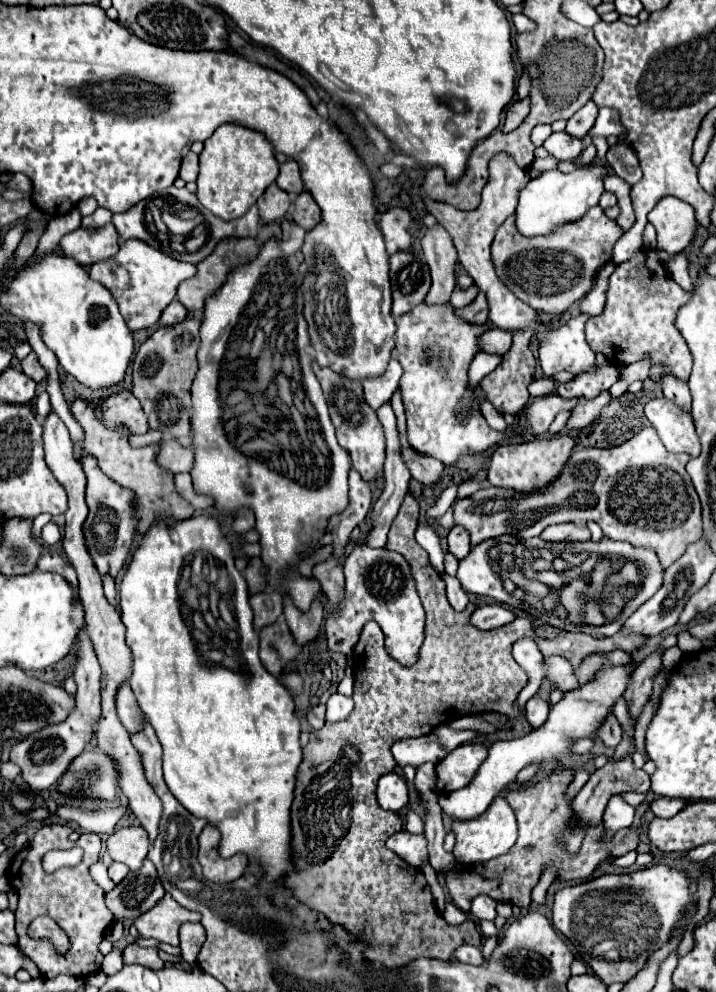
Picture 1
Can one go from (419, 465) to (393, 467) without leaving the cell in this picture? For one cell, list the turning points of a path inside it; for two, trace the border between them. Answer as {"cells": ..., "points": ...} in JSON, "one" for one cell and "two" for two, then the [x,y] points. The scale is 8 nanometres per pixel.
{"cells":"two","points":[[391,403],[397,420],[402,460],[410,471],[411,479]]}

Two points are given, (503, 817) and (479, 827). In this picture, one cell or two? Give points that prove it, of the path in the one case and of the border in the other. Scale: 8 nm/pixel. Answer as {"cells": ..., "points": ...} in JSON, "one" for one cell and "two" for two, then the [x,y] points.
{"cells":"one","points":[[493,826]]}

